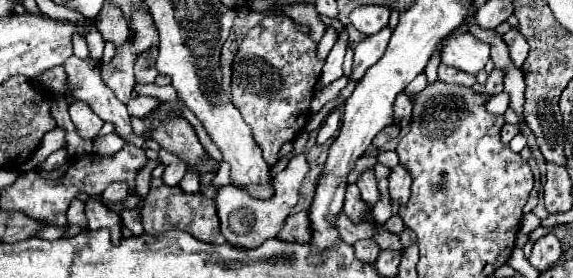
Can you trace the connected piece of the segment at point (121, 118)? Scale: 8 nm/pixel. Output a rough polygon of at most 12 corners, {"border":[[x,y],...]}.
{"border":[[71,55],[63,63],[73,97],[103,121],[115,123],[127,143],[133,135],[129,113],[103,85],[99,61]]}

